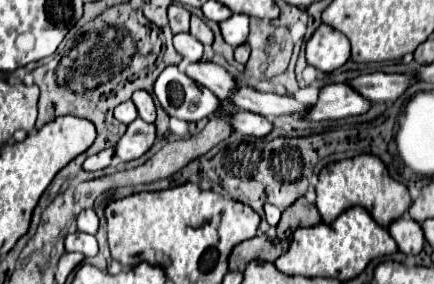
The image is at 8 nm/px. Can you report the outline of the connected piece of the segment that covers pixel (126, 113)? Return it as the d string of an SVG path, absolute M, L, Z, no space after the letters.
M125 100L123 104L119 104L117 108L115 108L115 118L119 120L119 122L123 122L123 124L131 124L135 118L137 118L137 108L135 108L135 104L131 102L131 100Z

